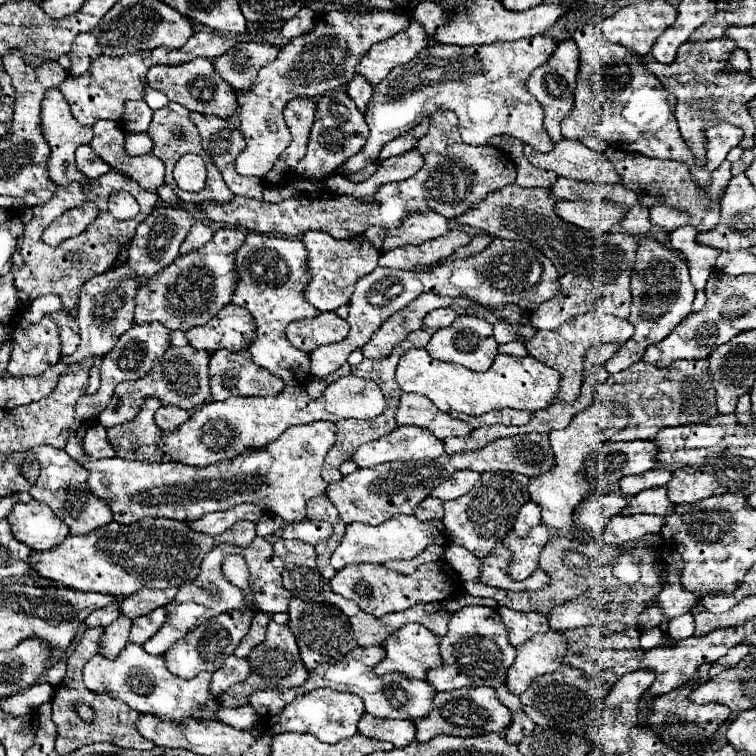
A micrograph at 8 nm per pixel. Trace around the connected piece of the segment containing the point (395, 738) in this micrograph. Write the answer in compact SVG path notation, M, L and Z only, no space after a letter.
M364 713L360 723L358 723L358 733L362 733L364 737L370 737L370 739L388 741L396 749L402 749L414 739L416 727L408 719L404 719L404 721L400 721L400 719L382 719L382 717L374 717L370 713Z

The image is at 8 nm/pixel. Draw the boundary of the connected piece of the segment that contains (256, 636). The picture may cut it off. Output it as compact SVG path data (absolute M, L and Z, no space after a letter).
M256 613L256 615L252 617L252 623L250 623L250 631L248 631L248 635L240 641L240 645L236 647L234 655L248 657L250 651L252 651L252 647L264 641L268 623L270 623L270 615L266 615L266 613Z

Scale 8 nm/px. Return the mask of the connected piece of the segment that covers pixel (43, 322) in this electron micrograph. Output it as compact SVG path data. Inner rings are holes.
M22 311L12 319L12 355L8 363L8 373L14 377L24 375L42 375L48 367L56 365L62 357L60 353L60 329L50 315L44 315L38 323L30 323L24 319Z

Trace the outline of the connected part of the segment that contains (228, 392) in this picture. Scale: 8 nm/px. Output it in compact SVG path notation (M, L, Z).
M218 349L212 353L210 357L210 393L214 399L228 399L232 395L278 395L284 389L282 379L278 379L276 375L272 375L270 371L266 371L264 367L258 367L250 355L246 351L226 351L226 349Z

